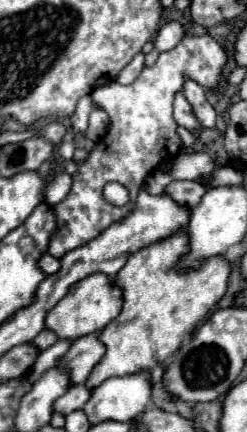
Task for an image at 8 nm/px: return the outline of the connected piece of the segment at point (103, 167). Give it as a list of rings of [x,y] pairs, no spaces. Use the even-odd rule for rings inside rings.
[[[209,34],[199,38],[185,36],[173,50],[161,52],[155,66],[143,68],[133,84],[121,86],[119,82],[109,82],[91,92],[93,102],[109,114],[111,124],[107,136],[97,142],[87,162],[83,162],[79,172],[73,176],[69,196],[55,206],[57,220],[63,224],[63,228],[57,230],[49,244],[51,256],[63,258],[67,252],[93,240],[99,232],[133,210],[145,176],[181,152],[183,142],[177,134],[177,122],[173,118],[175,94],[183,90],[185,80],[193,80],[205,90],[217,90],[221,86],[223,68],[227,62],[227,52]],[[107,182],[119,182],[129,190],[129,202],[125,206],[113,206],[103,198],[103,186]]]

